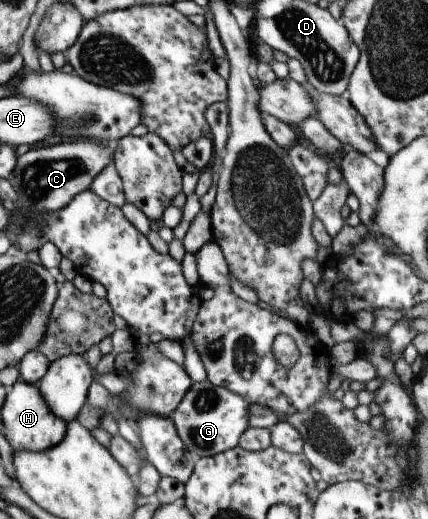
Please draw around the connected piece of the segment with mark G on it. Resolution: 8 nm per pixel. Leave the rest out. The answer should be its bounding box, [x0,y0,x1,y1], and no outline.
[171,379,250,461]

